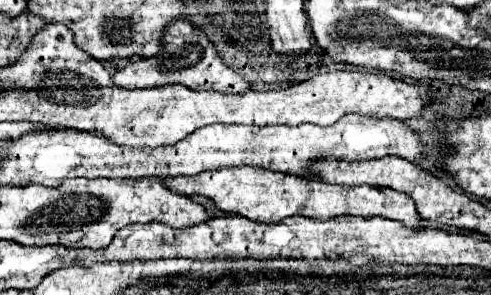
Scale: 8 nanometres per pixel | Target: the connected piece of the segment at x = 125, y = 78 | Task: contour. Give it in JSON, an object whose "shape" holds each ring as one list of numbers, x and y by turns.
{"shape":[[174,22,174,26,166,28,166,34,172,36,172,44,152,58,142,58,138,62,128,64,124,70,114,74,114,84,134,90,134,88,156,88,166,84,184,84,192,90,218,90,222,94,244,94,252,90,252,84,244,80,242,74,230,68,230,64,216,52,216,46,206,38,204,32,192,28,188,22]]}

